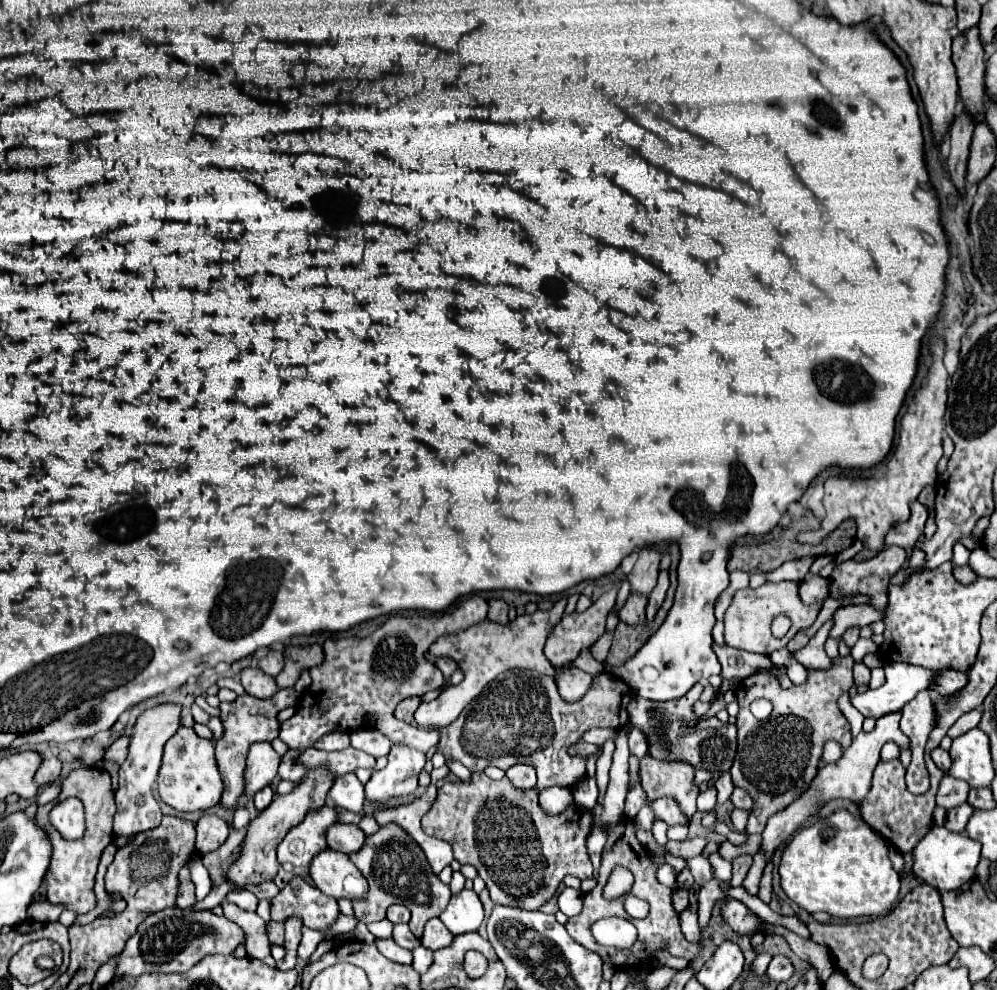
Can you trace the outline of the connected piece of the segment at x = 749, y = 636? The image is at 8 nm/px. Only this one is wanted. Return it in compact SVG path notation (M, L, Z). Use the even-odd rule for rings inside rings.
M784 580L784 582L766 582L756 590L736 590L732 596L732 604L726 610L724 616L724 640L728 646L738 648L738 650L746 650L746 652L754 652L754 654L764 654L770 656L774 650L784 648L792 636L800 630L806 630L814 624L822 602L820 604L802 604L800 596L798 596L798 586L800 582L792 582L792 580ZM778 614L786 614L792 620L792 628L788 630L788 634L784 638L774 638L770 632L770 624Z

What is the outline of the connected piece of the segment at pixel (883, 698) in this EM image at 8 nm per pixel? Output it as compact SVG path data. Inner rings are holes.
M886 662L886 682L876 690L868 688L864 692L856 692L850 702L858 712L872 718L898 712L920 690L928 690L936 674L938 672L904 662Z

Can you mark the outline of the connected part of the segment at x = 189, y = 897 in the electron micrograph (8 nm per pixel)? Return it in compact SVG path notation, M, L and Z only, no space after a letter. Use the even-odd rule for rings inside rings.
M184 866L178 874L178 896L176 896L176 906L178 908L192 908L196 904L196 896L194 896L194 884L190 880L188 868Z

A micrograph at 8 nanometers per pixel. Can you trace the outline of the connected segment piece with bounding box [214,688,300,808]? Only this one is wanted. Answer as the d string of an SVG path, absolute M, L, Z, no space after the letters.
M286 688L286 690L278 690L272 698L268 700L258 700L254 696L238 696L234 702L222 702L220 704L220 720L224 724L224 734L214 742L216 746L216 764L220 768L222 774L222 782L224 782L224 794L222 794L222 804L226 804L228 808L234 808L242 788L244 788L244 768L246 768L246 756L248 756L248 746L254 742L272 742L274 738L278 738L280 732L280 722L278 722L278 712L288 708L288 706L296 706L298 704L298 692L294 688Z

